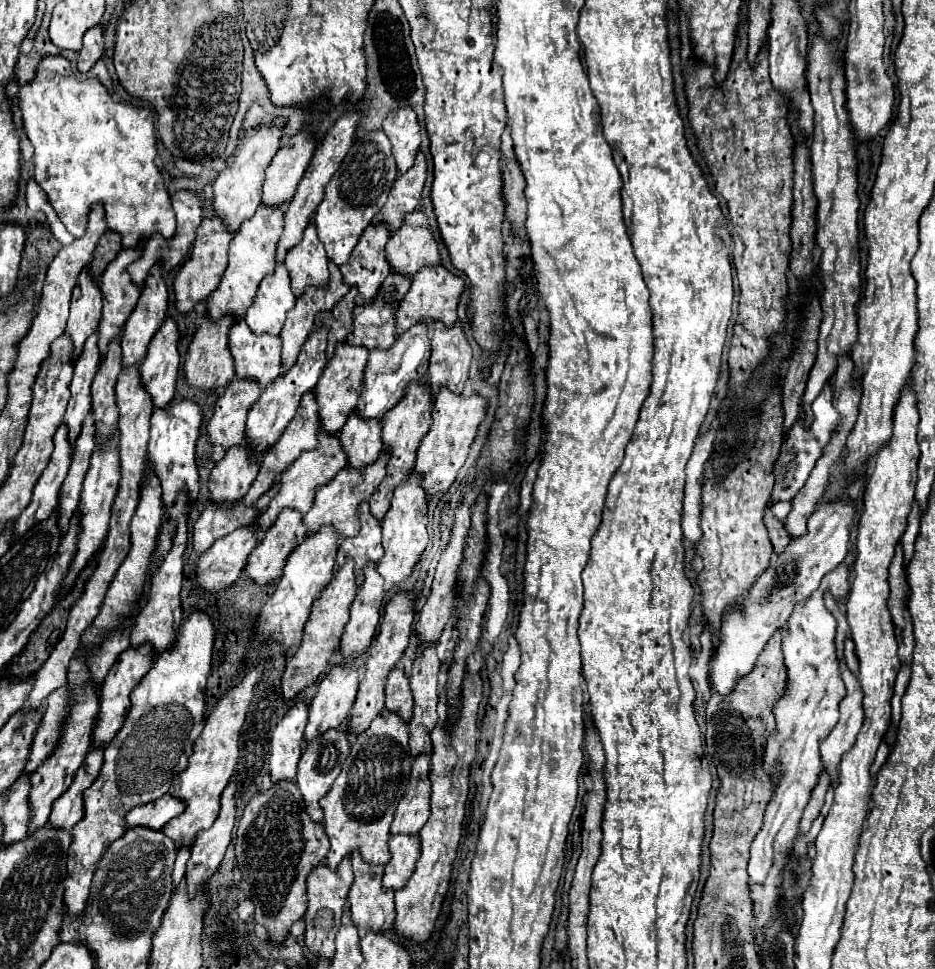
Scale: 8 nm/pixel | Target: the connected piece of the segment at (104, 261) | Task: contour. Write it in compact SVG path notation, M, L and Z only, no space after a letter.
M106 230L106 234L100 238L96 252L94 252L94 260L90 264L90 274L94 274L94 280L100 280L102 272L106 270L108 262L112 262L116 258L116 254L120 252L120 234Z

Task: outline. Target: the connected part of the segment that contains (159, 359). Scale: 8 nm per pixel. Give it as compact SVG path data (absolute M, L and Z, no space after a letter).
M166 318L154 338L150 340L144 362L140 364L142 384L152 396L154 406L166 406L174 398L178 378L178 326L172 318Z

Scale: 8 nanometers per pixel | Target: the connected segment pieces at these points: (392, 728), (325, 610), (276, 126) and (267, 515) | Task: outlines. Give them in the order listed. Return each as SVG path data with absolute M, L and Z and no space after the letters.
M384 710L368 730L356 736L340 776L320 802L324 808L326 834L330 838L330 852L326 856L330 868L336 868L338 862L354 850L360 850L366 862L386 864L390 860L390 824L394 810L406 792L412 762L414 756L408 750L408 722L394 712Z
M346 562L346 566L340 566L340 570L334 574L334 580L320 592L320 596L314 600L310 618L304 626L302 644L296 652L292 652L286 660L286 670L282 674L282 694L286 700L294 698L302 688L314 684L318 676L328 668L328 660L332 652L340 644L340 636L344 632L344 624L348 622L348 608L352 600L356 598L356 580L354 580L354 562Z
M278 120L274 124L256 122L250 128L244 128L240 134L240 146L232 152L232 156L226 160L226 168L218 174L214 180L214 210L216 214L230 226L232 232L238 230L242 220L252 218L262 196L262 182L264 172L272 160L272 156L278 152L280 142L284 136L284 120Z
M320 430L320 434L318 434L318 446L316 446L314 450L302 452L300 458L298 458L292 466L288 466L288 468L284 470L284 474L280 476L280 490L278 490L278 494L272 498L272 502L268 504L266 512L264 512L262 518L260 518L260 522L258 522L258 524L260 524L260 530L264 532L264 530L276 520L278 512L280 512L282 508L286 508L286 506L296 508L296 510L300 510L302 514L306 514L306 512L310 510L312 502L314 502L316 488L322 486L322 484L328 484L328 482L336 476L336 472L342 470L344 466L346 466L346 454L344 454L344 450L342 450L342 444L338 442L338 436L326 434L326 430Z

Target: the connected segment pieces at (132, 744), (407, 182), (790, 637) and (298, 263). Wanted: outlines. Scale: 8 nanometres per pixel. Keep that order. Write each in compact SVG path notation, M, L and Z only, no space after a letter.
M192 612L178 628L174 650L166 650L150 672L132 690L132 708L124 726L104 750L104 766L94 784L84 794L84 818L70 830L72 846L68 854L68 876L64 880L66 912L76 916L86 908L90 882L104 850L124 834L126 814L146 802L164 796L170 782L186 768L194 740L204 728L204 688L212 664L214 624L206 612Z
M422 152L416 154L416 162L406 174L400 174L388 194L388 202L374 216L376 222L386 222L390 230L396 230L402 224L406 212L412 212L420 204L422 188L426 184L426 158Z
M844 564L834 568L826 578L822 578L822 586L806 600L794 606L794 612L788 620L788 632L782 640L784 664L788 668L788 686L782 698L776 700L776 736L768 740L764 750L766 772L774 772L774 766L782 766L782 778L774 790L774 798L770 800L764 826L752 842L748 874L750 874L750 890L754 900L756 914L756 938L762 938L762 926L770 916L776 914L778 898L780 898L780 882L782 870L786 862L786 854L792 850L792 842L800 830L802 810L810 798L810 792L816 784L816 778L822 770L818 742L834 728L838 722L838 702L844 698L844 682L838 672L838 658L834 648L836 620L826 610L822 594L830 590L836 598L842 598L850 592L850 574L852 570Z
M310 218L308 228L304 230L302 242L286 254L286 268L290 272L292 290L296 296L304 292L306 286L326 286L328 282L328 258L326 250L322 250L322 242L318 242L314 220Z

